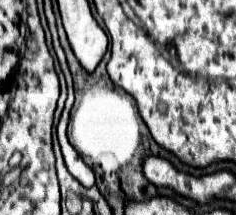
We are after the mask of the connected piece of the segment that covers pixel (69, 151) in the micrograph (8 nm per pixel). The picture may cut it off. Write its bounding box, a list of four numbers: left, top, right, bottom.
[57,100,95,188]

